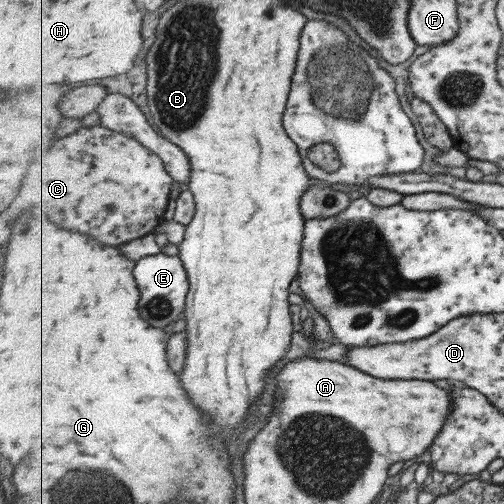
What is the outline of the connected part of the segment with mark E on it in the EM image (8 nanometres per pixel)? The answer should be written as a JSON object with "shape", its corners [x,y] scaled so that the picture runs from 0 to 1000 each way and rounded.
{"shape":[[[327,500],[294,506],[272,518],[266,548],[280,581],[282,629],[317,653],[351,639],[365,623],[367,591],[377,581],[377,552],[363,520]]]}

